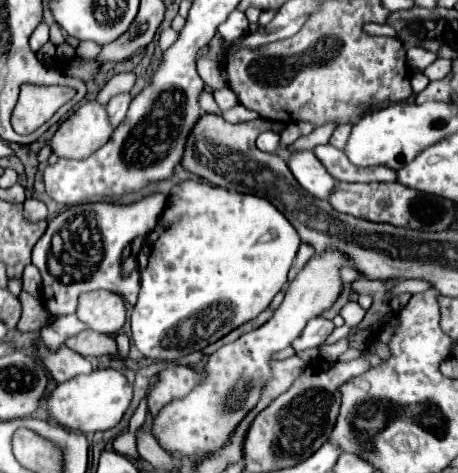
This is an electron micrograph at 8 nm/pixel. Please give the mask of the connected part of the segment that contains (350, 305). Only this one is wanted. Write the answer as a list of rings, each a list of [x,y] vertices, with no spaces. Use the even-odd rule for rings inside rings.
[[[346,302],[340,310],[340,316],[346,324],[360,324],[360,320],[364,318],[364,310],[358,306],[358,302]]]

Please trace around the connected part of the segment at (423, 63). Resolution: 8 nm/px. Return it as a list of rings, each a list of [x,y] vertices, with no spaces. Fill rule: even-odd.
[[[414,46],[414,48],[408,48],[408,66],[414,70],[414,72],[422,72],[426,66],[430,66],[438,56],[426,48],[420,48],[420,46]]]

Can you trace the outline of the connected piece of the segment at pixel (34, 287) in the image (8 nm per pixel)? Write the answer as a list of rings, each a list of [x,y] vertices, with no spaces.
[[[28,264],[24,268],[22,280],[24,280],[24,290],[26,292],[30,292],[32,296],[40,296],[40,274],[38,274],[38,270],[36,270],[34,264]]]

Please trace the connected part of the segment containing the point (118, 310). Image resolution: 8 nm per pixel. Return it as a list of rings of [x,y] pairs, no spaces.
[[[96,290],[94,294],[82,294],[78,306],[78,318],[100,334],[118,334],[126,324],[126,302],[122,296]]]

